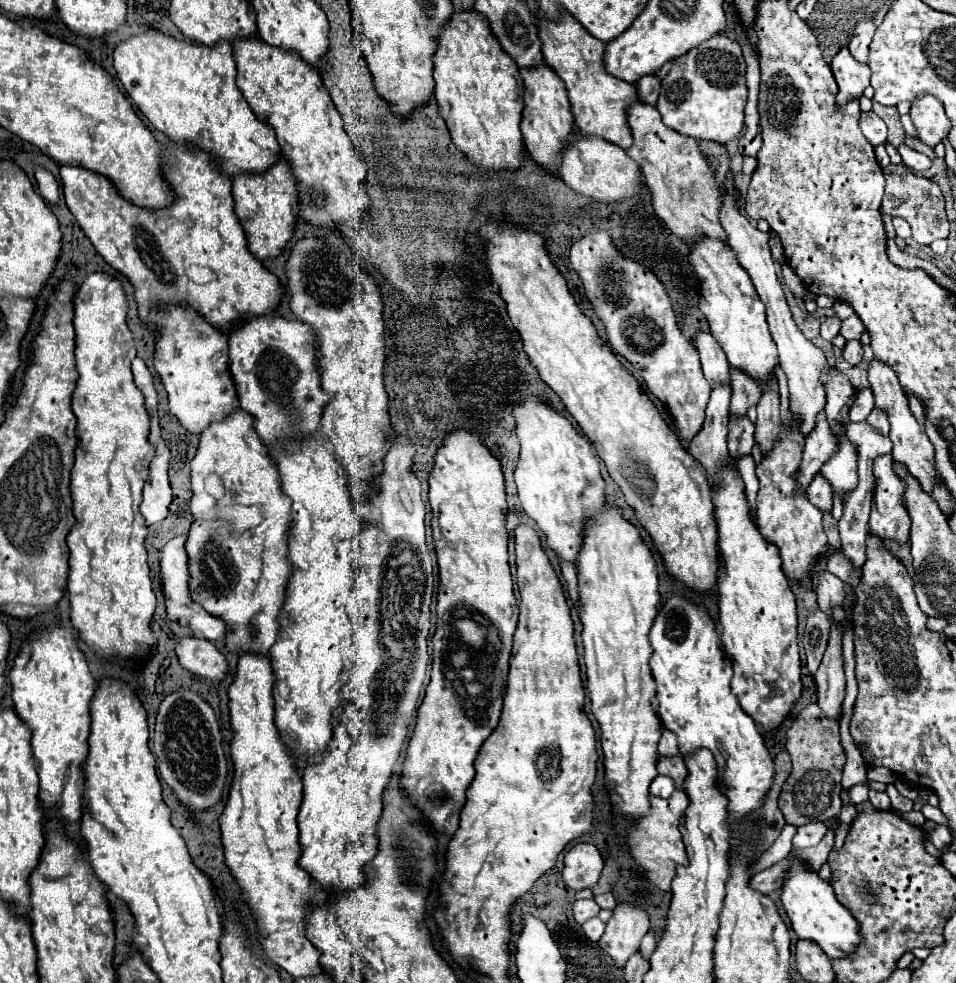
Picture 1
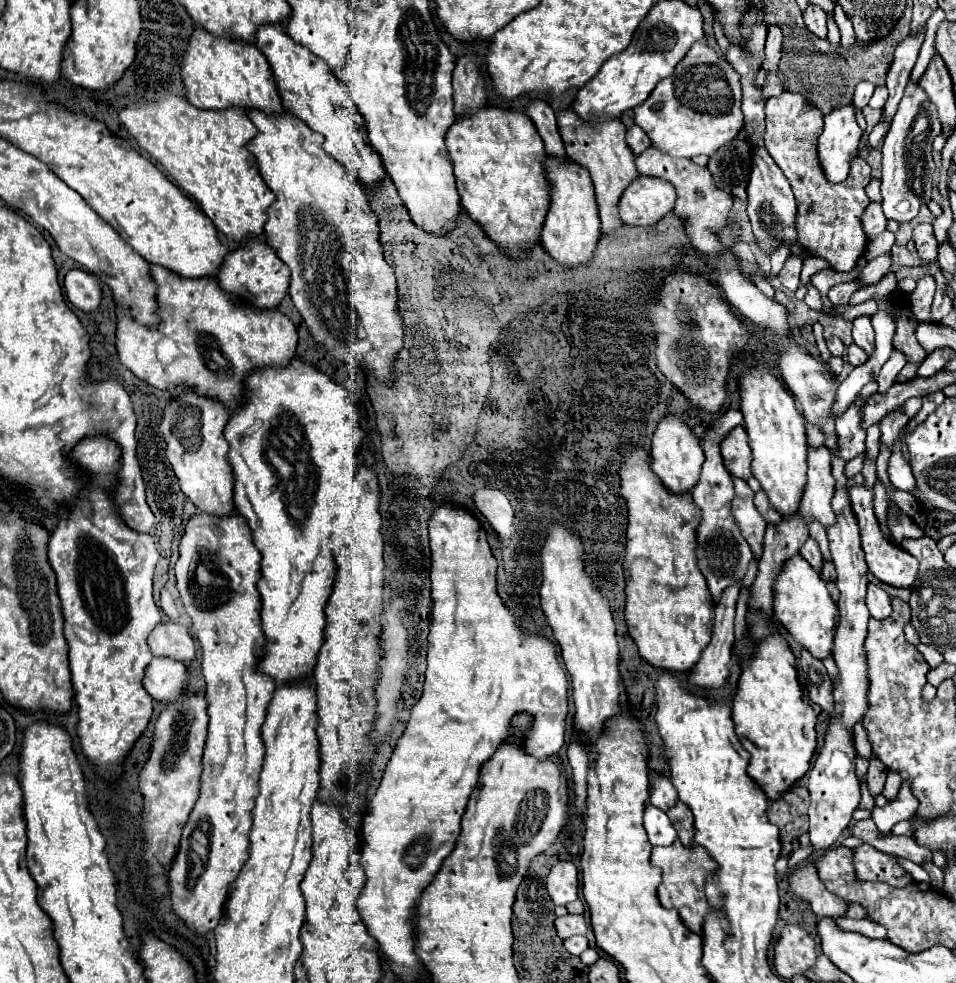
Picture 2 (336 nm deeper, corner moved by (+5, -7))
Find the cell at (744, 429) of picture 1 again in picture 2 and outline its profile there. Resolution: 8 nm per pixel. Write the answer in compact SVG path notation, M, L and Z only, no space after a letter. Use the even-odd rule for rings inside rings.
M732 478L734 480L734 500L732 500L732 516L742 532L742 536L746 538L746 542L750 544L752 552L756 558L760 558L762 554L762 538L766 532L766 520L764 516L758 512L758 508L754 506L754 492L752 488L740 480L740 478Z

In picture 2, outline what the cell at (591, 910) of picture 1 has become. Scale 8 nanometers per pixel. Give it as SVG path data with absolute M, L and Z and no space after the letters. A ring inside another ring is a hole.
M566 914L556 918L556 932L562 940L576 936L576 934L586 934L588 926L586 926L586 918L584 916L574 916L574 914Z

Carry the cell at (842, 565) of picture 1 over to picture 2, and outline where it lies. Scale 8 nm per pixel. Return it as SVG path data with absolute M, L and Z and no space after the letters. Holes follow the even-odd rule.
M868 584L866 606L870 610L870 616L876 618L876 620L884 620L892 612L892 608L890 608L890 596L878 584Z

